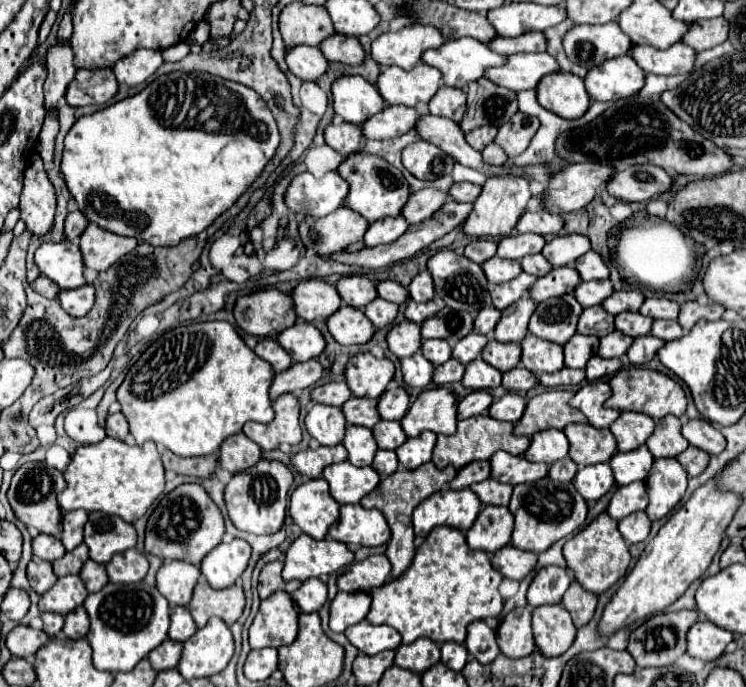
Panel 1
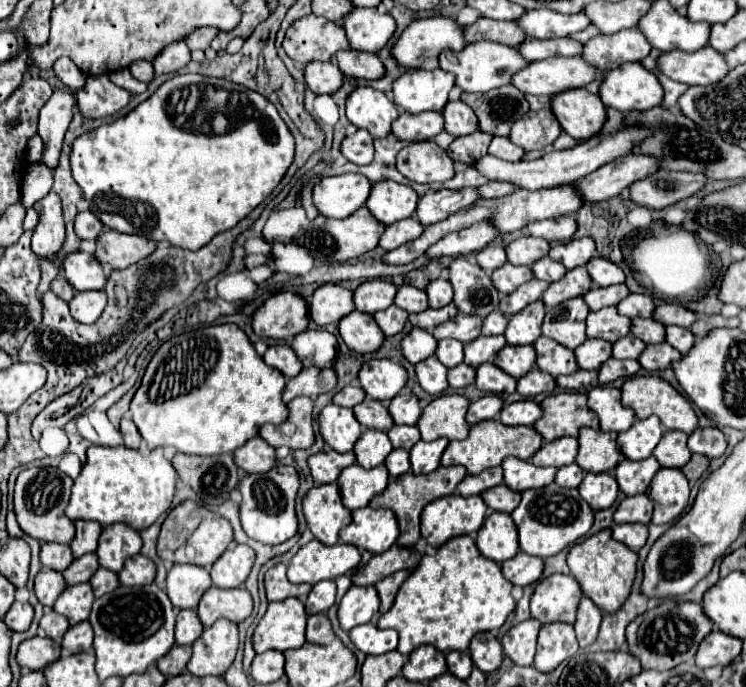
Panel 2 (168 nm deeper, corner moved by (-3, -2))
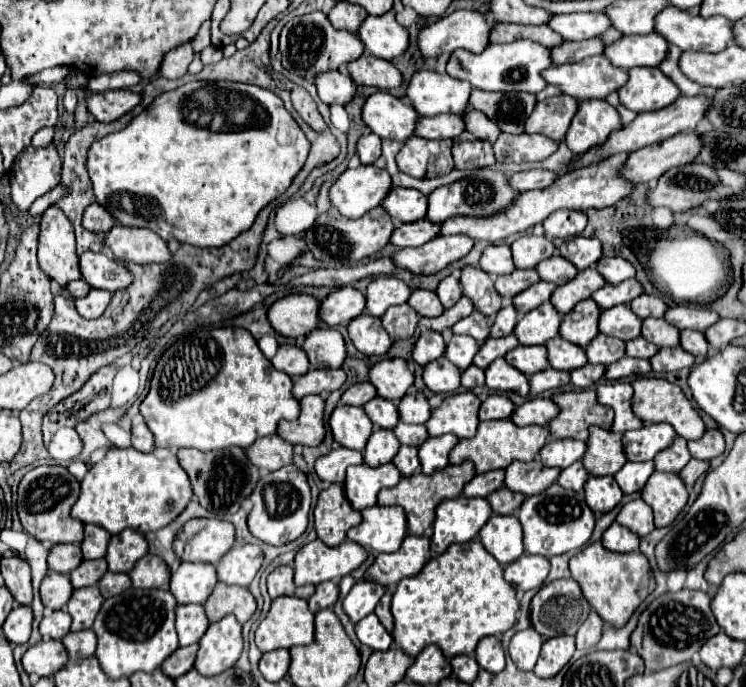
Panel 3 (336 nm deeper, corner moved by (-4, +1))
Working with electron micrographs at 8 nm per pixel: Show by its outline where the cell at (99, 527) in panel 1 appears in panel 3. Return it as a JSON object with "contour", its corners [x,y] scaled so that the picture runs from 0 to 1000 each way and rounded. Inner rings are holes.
{"contour":[[[176,769],[149,780],[141,815],[149,833],[173,833],[178,821],[197,803],[197,786]]]}

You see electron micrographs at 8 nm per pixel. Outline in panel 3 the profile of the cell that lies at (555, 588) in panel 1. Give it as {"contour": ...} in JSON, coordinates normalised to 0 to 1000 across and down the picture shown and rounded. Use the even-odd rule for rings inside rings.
{"contour":[[[768,841],[733,847],[712,873],[712,911],[728,926],[741,929],[749,923],[771,923],[790,894],[790,876]]]}

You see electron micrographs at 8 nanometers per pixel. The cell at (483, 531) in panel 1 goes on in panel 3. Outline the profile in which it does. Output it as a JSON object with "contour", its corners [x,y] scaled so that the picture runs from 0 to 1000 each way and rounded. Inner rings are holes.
{"contour":[[[661,748],[645,769],[642,783],[672,824],[685,821],[701,806],[701,774],[693,751]]]}

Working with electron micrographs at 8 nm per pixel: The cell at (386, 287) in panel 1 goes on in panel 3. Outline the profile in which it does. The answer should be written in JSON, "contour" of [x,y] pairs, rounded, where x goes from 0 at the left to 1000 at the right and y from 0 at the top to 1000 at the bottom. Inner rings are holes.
{"contour":[[[564,419],[554,422],[551,431],[548,431],[548,437],[546,437],[546,443],[548,443],[562,460],[572,460],[572,463],[588,460],[588,457],[594,454],[594,445],[591,445],[586,428],[578,425],[578,422],[564,422]]]}

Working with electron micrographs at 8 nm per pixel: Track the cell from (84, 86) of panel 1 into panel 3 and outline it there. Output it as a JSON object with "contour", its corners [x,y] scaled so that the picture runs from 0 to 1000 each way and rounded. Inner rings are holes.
{"contour":[[[114,131],[114,148],[119,163],[133,178],[151,178],[168,163],[173,163],[178,154],[184,154],[189,148],[189,137],[178,131],[141,131],[141,134]]]}

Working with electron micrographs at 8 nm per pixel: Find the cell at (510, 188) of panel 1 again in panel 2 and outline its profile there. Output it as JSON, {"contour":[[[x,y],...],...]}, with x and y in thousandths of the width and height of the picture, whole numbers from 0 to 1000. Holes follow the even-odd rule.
{"contour":[[[638,325],[635,330],[619,333],[611,342],[603,339],[595,348],[590,348],[587,354],[582,354],[571,371],[576,377],[584,374],[619,374],[619,371],[630,371],[630,368],[641,368],[643,362],[649,362],[662,345],[668,342],[668,336],[657,328],[657,325]]]}

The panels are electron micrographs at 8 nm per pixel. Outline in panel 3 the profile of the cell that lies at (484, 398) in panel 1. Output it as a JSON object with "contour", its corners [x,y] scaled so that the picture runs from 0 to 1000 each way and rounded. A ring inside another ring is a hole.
{"contour":[[[658,574],[642,594],[642,611],[669,611],[682,608],[688,603],[688,585],[680,576]]]}

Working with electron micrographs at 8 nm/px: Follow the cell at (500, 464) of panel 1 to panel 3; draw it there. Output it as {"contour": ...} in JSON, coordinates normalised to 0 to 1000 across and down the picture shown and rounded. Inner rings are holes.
{"contour":[[[690,670],[688,675],[680,678],[680,693],[677,693],[677,707],[685,710],[688,716],[698,716],[704,722],[714,722],[720,716],[728,716],[736,705],[741,705],[749,693],[749,681],[736,681],[728,675],[714,672],[696,672]]]}

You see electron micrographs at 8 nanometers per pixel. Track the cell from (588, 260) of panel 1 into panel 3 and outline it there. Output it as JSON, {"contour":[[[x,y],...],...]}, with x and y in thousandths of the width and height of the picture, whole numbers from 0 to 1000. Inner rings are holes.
{"contour":[[[824,373],[824,376],[803,376],[803,381],[798,384],[798,390],[803,393],[803,399],[816,410],[816,413],[830,413],[835,408],[851,405],[851,390],[849,384],[843,384],[840,378]]]}

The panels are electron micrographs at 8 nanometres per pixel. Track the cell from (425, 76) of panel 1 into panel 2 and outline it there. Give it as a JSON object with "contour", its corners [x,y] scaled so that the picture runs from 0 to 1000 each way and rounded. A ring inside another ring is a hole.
{"contour":[[[592,100],[547,103],[528,118],[528,147],[539,162],[552,167],[566,162],[592,164],[609,118],[609,109]]]}

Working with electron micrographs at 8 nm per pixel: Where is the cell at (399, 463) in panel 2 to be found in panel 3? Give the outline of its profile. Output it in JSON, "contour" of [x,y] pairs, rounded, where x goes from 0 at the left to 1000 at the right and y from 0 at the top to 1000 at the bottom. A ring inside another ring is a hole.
{"contour":[[[538,649],[532,664],[527,667],[527,675],[532,678],[532,684],[540,693],[551,693],[554,687],[562,684],[562,664],[559,664],[559,652],[554,649]]]}

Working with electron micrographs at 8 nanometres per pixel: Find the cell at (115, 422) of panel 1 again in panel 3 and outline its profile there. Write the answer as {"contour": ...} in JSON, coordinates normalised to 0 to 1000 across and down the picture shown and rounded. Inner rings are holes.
{"contour":[[[189,603],[182,604],[177,611],[176,632],[176,649],[186,658],[202,658],[208,652],[205,646],[205,632],[200,629],[197,617],[194,617],[192,606]]]}

